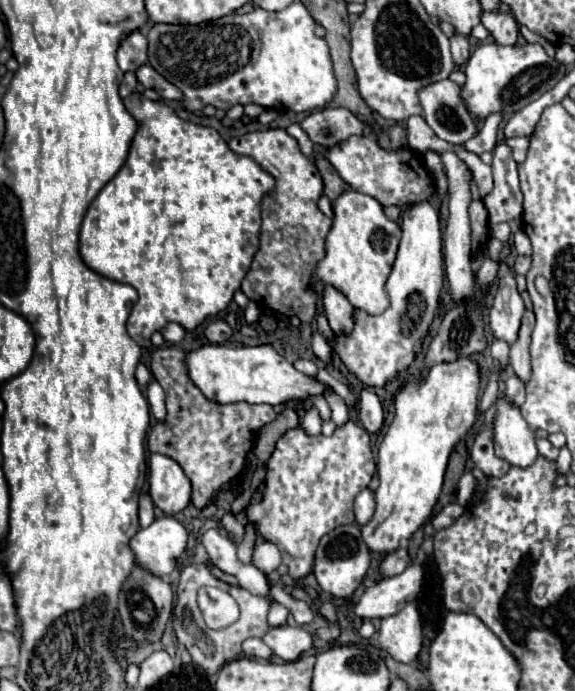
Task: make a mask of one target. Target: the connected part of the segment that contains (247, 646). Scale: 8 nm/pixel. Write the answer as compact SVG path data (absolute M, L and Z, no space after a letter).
M248 638L242 642L242 652L246 658L262 658L268 660L272 656L270 648L260 638Z

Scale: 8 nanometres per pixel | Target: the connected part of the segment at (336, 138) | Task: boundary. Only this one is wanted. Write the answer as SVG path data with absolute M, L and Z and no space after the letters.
M346 108L314 110L300 122L300 126L306 130L310 140L322 148L336 146L352 134L362 134L366 128L366 124Z

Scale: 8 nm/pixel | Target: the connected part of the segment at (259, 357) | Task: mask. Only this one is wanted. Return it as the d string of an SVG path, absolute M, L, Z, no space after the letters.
M204 344L196 350L186 352L184 364L188 368L188 376L200 392L218 404L230 402L250 402L250 404L282 404L286 400L300 400L308 394L324 394L326 384L318 382L312 376L300 374L290 362L286 362L270 344L262 346L222 346L222 344Z

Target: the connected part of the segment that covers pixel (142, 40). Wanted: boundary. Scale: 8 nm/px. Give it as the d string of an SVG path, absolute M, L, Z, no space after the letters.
M140 30L130 32L120 42L120 48L118 48L118 64L120 64L122 72L134 72L142 64L146 64L146 58L148 58L146 50L148 50L146 36Z

